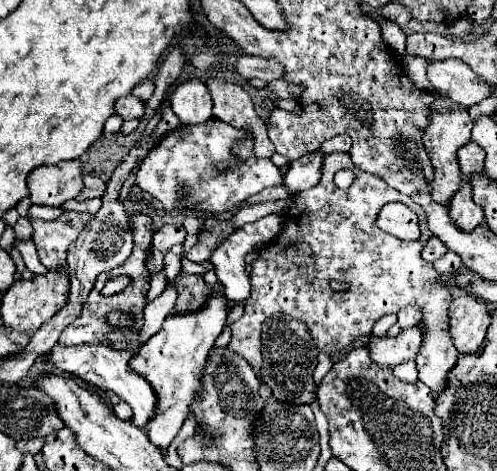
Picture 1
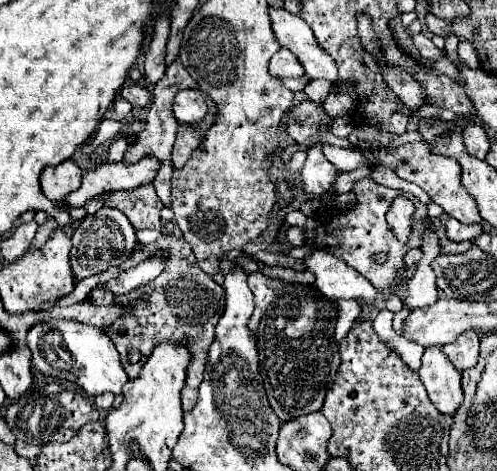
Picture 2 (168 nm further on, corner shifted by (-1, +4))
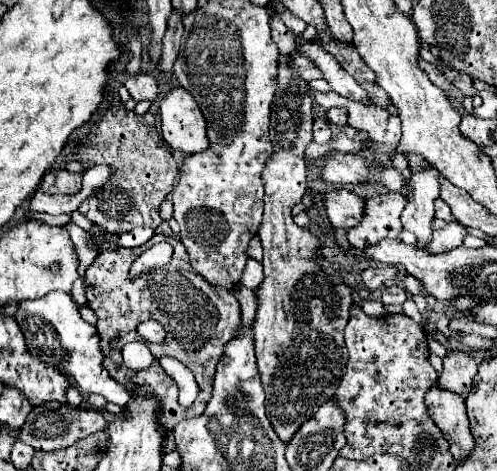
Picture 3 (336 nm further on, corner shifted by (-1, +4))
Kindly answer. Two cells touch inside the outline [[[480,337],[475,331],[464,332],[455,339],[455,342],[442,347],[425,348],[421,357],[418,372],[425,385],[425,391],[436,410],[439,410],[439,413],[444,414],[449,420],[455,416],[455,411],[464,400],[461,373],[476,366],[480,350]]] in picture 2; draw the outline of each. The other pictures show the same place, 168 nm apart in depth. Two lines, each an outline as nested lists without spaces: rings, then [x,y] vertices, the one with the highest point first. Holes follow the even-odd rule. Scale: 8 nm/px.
[[[467,331],[455,339],[455,342],[441,347],[451,365],[456,371],[462,373],[464,370],[474,368],[478,362],[480,350],[480,335],[475,331]]]
[[[441,347],[425,348],[418,372],[431,403],[436,410],[439,410],[440,414],[444,414],[451,420],[464,400],[461,373],[456,371],[455,366],[451,365],[451,361],[446,354],[443,354]]]

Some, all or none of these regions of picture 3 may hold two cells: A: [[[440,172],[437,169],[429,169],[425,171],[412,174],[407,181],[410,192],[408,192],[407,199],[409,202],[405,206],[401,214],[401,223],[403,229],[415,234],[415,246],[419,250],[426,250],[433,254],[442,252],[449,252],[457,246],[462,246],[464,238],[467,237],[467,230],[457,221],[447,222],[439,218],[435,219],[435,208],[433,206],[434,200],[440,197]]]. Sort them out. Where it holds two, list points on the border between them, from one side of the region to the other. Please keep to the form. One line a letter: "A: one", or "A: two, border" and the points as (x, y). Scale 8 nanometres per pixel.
A: two, border (435, 219), (431, 224), (432, 236), (426, 248)

